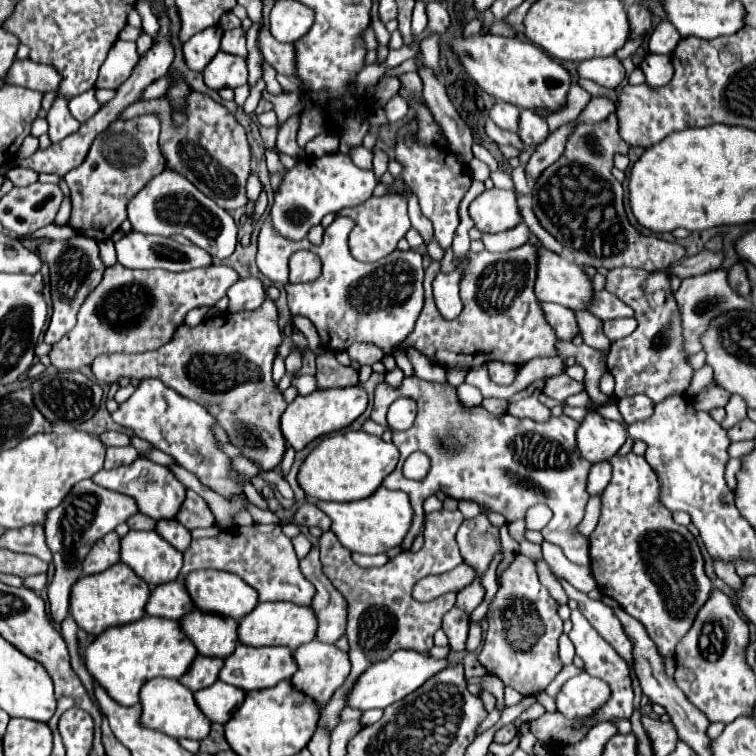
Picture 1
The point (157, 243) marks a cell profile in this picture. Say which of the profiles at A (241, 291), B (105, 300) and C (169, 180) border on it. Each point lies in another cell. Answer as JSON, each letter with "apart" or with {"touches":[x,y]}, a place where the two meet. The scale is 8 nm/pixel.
{"A":"apart","B":{"touches":[164,269]},"C":{"touches":[150,234]}}

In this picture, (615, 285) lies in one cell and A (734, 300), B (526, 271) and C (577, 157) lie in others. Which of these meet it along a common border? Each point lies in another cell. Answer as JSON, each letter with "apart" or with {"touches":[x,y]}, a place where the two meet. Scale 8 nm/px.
{"A":{"touches":[682,324]},"B":"apart","C":{"touches":[635,267]}}

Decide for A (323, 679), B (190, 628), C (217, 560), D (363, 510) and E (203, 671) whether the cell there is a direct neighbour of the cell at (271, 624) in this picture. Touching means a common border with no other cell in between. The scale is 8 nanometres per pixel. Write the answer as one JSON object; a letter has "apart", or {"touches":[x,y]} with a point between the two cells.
{"A":{"touches":[304,643]},"B":{"touches":[236,632]},"C":{"touches":[285,601]},"D":"apart","E":"apart"}

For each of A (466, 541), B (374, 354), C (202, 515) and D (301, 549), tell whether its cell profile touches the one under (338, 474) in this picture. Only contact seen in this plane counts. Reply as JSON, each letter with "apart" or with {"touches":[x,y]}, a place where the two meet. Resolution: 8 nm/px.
{"A":"apart","B":"apart","C":"apart","D":"apart"}

